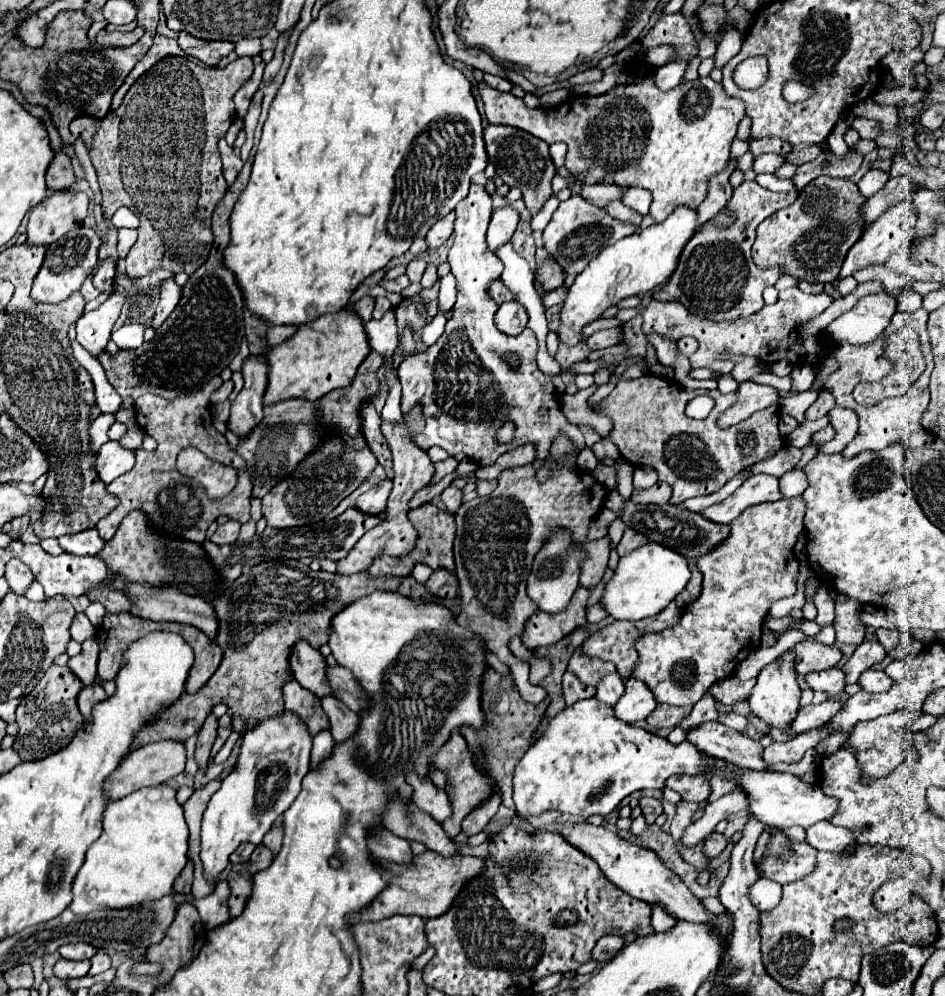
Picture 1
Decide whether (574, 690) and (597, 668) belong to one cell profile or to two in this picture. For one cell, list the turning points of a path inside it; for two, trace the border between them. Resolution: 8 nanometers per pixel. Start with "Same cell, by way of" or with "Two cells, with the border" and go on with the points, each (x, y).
Two cells, with the border (566, 671), (574, 673), (585, 685), (596, 686)

